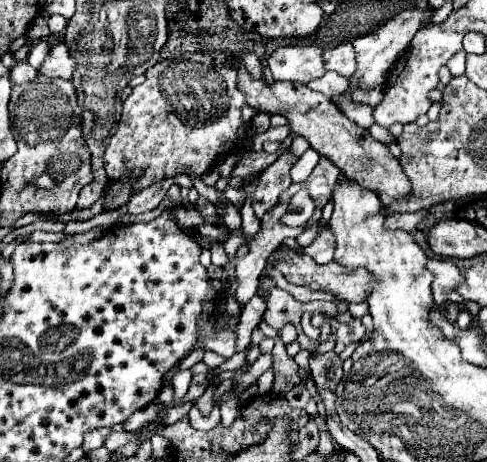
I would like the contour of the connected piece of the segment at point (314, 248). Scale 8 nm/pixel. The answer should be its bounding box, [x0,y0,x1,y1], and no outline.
[303,229,335,263]

